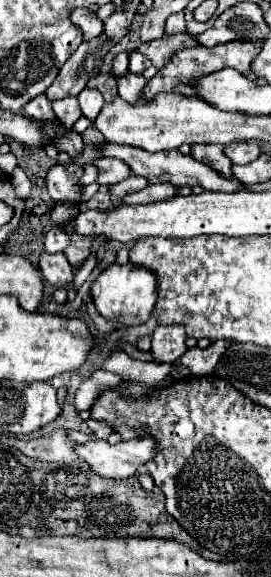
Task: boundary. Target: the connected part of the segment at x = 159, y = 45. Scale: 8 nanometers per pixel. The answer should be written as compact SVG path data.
M183 32L183 34L173 34L173 36L161 36L157 40L151 40L151 42L145 42L139 46L139 52L145 54L153 66L157 68L163 68L167 64L167 60L177 52L177 50L183 50L183 48L195 48L199 46L199 42Z

